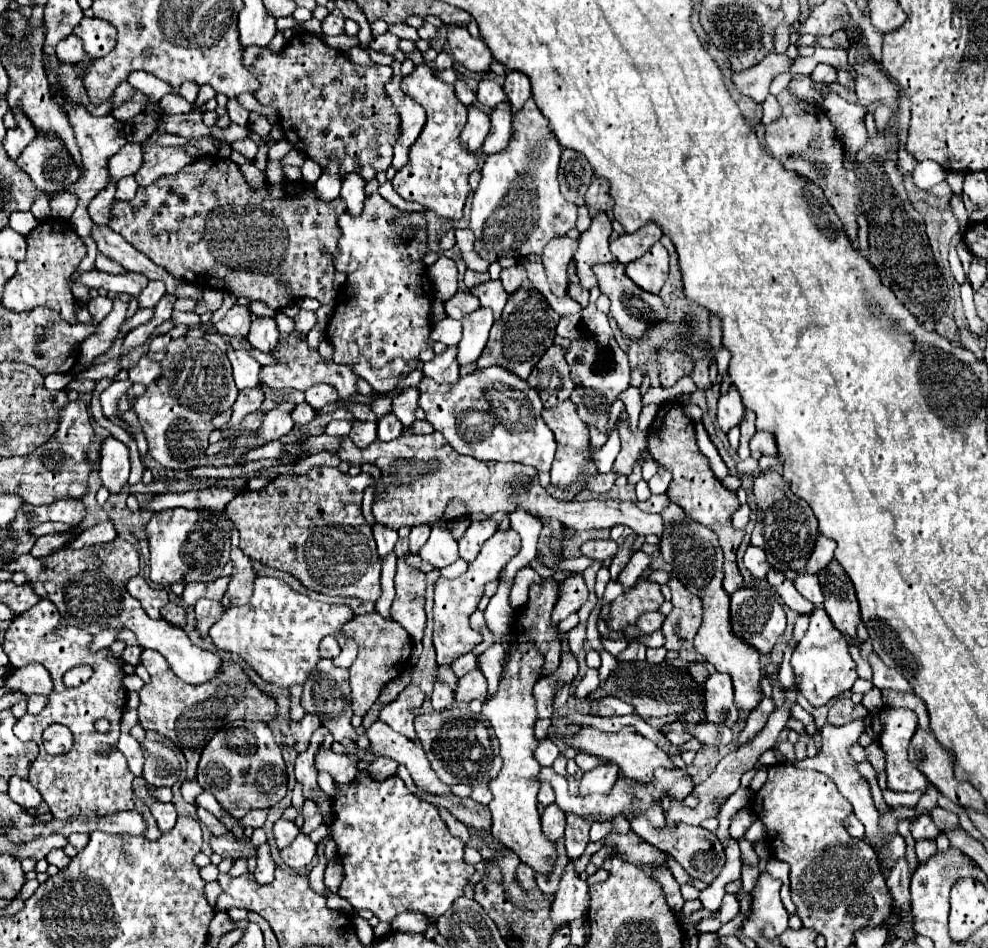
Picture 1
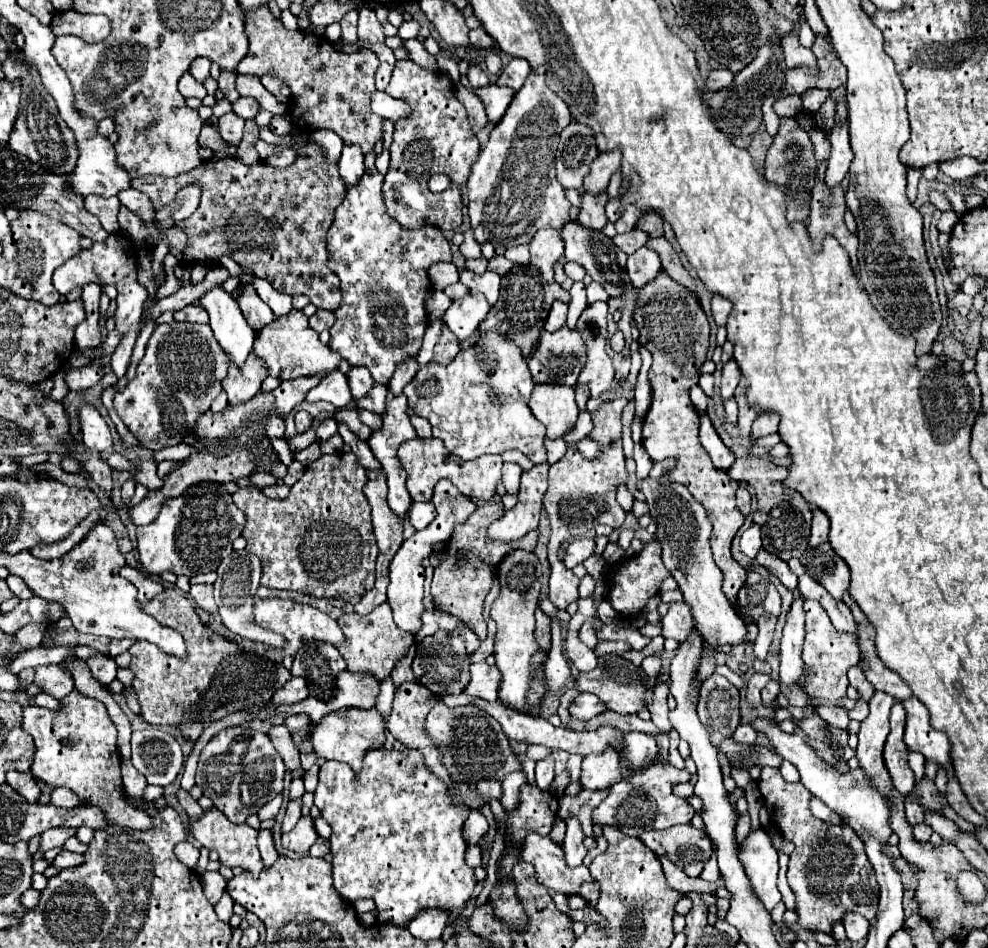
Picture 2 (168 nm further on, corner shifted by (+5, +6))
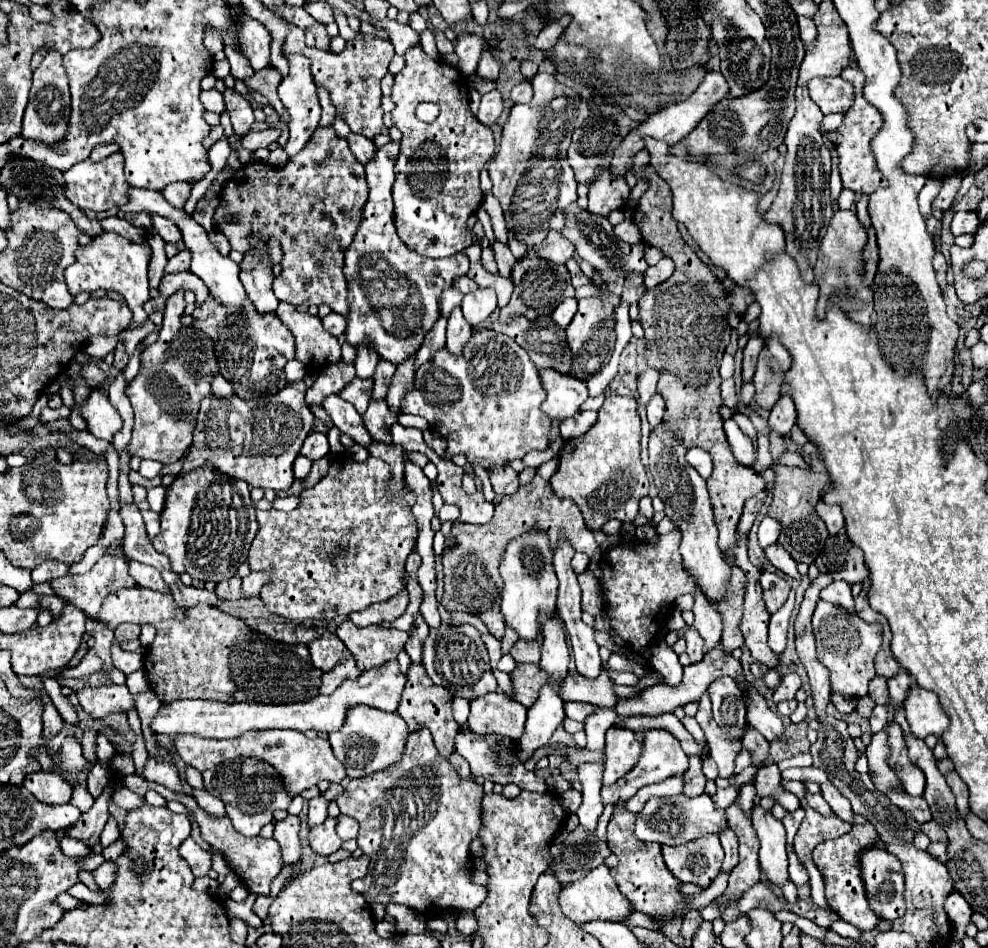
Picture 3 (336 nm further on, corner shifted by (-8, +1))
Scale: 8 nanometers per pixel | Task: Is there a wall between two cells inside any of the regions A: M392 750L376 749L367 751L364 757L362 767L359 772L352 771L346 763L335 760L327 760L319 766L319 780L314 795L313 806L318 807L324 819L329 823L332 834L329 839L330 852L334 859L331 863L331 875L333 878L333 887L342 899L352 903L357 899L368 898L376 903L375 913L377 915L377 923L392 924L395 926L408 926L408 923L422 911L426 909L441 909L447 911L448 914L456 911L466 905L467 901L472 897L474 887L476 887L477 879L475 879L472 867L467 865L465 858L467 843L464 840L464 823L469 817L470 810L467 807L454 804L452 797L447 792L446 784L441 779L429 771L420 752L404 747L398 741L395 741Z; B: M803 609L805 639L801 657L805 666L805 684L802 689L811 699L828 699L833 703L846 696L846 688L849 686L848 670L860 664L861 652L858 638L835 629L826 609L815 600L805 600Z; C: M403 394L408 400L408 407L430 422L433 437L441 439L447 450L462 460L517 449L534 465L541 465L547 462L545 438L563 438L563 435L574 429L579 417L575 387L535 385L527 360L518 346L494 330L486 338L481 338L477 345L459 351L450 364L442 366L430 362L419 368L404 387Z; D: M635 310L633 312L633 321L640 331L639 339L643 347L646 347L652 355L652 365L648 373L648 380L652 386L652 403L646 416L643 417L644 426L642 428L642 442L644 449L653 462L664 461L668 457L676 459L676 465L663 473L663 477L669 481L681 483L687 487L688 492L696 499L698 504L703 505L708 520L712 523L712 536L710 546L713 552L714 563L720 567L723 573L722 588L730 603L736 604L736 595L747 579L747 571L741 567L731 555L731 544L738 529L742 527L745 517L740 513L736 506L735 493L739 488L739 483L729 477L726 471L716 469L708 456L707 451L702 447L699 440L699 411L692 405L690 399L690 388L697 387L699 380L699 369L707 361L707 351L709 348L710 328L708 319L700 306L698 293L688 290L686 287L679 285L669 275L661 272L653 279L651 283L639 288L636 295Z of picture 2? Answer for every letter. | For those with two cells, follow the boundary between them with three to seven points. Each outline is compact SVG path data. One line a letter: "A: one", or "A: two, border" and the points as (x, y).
A: one
B: one
C: two, border (535, 385), (527, 405), (532, 414), (542, 423), (545, 437)
D: one

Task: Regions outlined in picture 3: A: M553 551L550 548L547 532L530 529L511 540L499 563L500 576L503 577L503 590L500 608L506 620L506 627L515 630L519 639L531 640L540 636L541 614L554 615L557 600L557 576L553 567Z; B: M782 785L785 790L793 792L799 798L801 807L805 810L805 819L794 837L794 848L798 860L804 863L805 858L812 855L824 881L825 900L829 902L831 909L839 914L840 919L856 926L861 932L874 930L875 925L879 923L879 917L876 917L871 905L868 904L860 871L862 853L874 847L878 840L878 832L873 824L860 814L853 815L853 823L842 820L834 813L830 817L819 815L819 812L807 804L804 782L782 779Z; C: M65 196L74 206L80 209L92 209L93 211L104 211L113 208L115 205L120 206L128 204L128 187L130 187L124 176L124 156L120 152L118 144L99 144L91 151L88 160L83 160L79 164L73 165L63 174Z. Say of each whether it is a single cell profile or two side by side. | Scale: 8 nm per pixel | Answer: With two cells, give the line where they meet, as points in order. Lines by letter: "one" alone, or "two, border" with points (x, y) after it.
A: one
B: two, border (852, 823), (851, 827), (841, 835), (820, 842), (812, 850), (812, 854)
C: two, border (119, 151), (115, 151), (97, 161), (89, 159)

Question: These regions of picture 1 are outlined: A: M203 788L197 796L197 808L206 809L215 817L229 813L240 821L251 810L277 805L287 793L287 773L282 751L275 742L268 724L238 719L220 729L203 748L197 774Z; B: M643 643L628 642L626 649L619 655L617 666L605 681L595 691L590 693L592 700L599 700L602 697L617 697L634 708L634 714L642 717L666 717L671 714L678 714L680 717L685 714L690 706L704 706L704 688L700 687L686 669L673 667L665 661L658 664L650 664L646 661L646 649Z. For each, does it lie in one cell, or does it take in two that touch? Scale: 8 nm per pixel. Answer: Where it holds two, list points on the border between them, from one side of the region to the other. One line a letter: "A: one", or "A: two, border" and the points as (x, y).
A: two, border (203, 790), (208, 790), (226, 812)
B: two, border (645, 660), (631, 660), (618, 661)

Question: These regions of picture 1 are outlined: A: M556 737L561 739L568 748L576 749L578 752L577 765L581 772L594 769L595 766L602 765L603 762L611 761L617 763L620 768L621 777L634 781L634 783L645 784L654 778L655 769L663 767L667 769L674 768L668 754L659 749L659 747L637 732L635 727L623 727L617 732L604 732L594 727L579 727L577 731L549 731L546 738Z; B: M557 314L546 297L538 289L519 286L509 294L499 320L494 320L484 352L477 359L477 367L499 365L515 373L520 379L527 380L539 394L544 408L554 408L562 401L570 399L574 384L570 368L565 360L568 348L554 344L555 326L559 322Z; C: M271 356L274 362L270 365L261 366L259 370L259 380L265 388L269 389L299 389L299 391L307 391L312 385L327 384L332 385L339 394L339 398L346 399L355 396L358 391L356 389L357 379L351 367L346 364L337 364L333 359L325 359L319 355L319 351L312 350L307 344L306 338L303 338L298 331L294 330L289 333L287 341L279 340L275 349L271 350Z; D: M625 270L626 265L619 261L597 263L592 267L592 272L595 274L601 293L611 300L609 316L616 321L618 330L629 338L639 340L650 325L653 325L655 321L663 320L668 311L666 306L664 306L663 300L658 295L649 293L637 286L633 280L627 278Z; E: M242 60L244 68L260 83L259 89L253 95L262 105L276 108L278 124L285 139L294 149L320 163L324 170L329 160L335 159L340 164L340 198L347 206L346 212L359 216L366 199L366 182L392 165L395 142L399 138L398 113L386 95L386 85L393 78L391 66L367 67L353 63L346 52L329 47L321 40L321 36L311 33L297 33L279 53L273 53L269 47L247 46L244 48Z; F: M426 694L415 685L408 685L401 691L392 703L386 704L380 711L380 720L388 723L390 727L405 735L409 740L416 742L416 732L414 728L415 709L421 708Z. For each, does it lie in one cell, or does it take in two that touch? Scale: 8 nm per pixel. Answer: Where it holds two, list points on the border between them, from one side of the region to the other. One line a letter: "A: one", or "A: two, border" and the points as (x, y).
A: two, border (578, 752), (586, 752), (604, 761)
B: two, border (554, 344), (540, 357), (526, 379)
C: one
D: one
E: two, border (342, 178), (348, 172), (354, 171), (358, 172), (366, 181)
F: one

